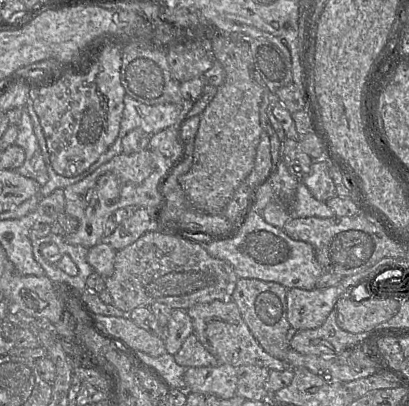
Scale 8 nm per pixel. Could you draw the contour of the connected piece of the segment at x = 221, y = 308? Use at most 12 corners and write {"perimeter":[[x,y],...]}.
{"perimeter":[[234,301],[186,312],[219,364],[287,368],[260,346]]}

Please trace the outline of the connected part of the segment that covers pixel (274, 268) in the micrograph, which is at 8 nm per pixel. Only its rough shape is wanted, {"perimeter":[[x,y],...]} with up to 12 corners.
{"perimeter":[[254,210],[233,236],[196,244],[238,278],[313,290],[311,244]]}

